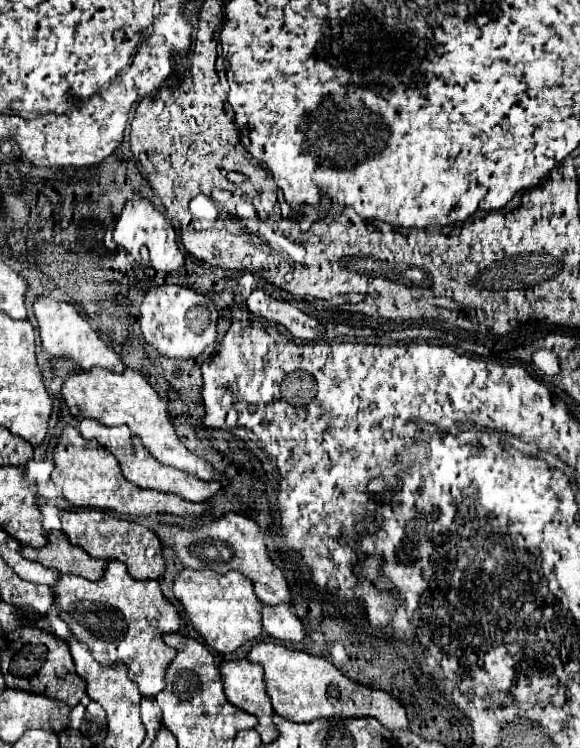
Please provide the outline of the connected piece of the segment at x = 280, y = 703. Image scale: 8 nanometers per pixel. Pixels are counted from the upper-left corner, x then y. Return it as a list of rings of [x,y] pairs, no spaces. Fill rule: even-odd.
[[[258,643],[248,653],[248,661],[260,663],[266,673],[266,691],[272,699],[276,715],[296,721],[310,723],[326,717],[374,717],[388,731],[408,729],[408,717],[404,705],[382,689],[360,685],[342,675],[330,661],[308,655],[304,651],[288,649],[278,643]]]

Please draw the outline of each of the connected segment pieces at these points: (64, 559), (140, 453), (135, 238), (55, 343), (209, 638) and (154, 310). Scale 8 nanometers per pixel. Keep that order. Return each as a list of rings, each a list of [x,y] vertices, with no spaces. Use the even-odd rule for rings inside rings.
[[[56,531],[56,535],[50,533],[50,543],[36,549],[36,561],[60,573],[82,575],[88,581],[98,581],[110,563],[110,559],[94,559],[78,545],[72,545],[64,531]]]
[[[84,419],[84,421],[80,421],[78,429],[80,429],[82,437],[96,439],[102,445],[106,445],[106,449],[118,459],[118,463],[122,467],[122,473],[126,477],[130,477],[130,481],[134,485],[138,485],[142,489],[152,489],[152,491],[160,491],[160,493],[174,493],[174,495],[180,495],[186,501],[204,501],[204,499],[208,499],[208,495],[212,497],[216,491],[222,489],[222,485],[218,481],[206,483],[206,481],[202,481],[202,479],[198,479],[190,473],[182,473],[178,469],[170,469],[170,467],[158,463],[150,455],[150,451],[142,445],[142,441],[128,427],[122,427],[122,425],[120,427],[108,427],[108,425],[98,423],[96,419]]]
[[[134,195],[132,199],[128,199],[124,203],[124,209],[120,211],[120,215],[116,217],[116,227],[114,227],[114,241],[118,245],[122,245],[128,253],[132,253],[132,257],[136,261],[140,261],[140,247],[146,245],[150,251],[150,259],[148,265],[156,271],[176,271],[184,265],[184,255],[176,245],[176,231],[170,223],[168,217],[164,217],[148,199]]]
[[[40,297],[34,303],[34,315],[38,321],[40,339],[42,339],[42,347],[46,353],[72,361],[74,369],[78,369],[78,371],[90,371],[96,365],[106,367],[114,373],[122,373],[126,369],[120,355],[98,337],[98,333],[88,325],[88,321],[76,311],[74,305],[64,303],[64,301],[56,301],[56,299]]]
[[[184,569],[174,581],[174,595],[184,605],[194,629],[206,639],[206,643],[222,655],[238,651],[250,641],[258,641],[262,629],[262,601],[254,595],[254,585],[238,571],[220,575],[212,569],[194,571]]]
[[[182,285],[154,287],[146,293],[140,305],[140,327],[144,339],[170,359],[198,357],[208,345],[216,341],[216,321],[218,321],[216,303],[202,293],[196,293],[192,287]]]

